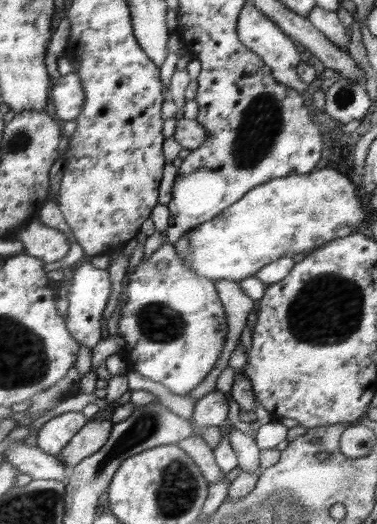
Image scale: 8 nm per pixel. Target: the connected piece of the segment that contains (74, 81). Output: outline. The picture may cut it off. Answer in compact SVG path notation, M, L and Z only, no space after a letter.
M72 71L54 82L50 104L54 107L56 116L63 121L80 116L85 106L85 88L78 77L79 74Z

